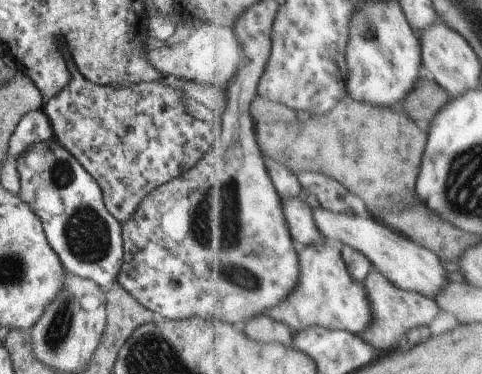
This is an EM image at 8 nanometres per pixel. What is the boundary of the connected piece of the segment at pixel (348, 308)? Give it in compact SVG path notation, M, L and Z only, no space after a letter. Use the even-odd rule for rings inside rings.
M320 241L299 249L299 257L299 287L285 301L267 310L267 314L290 325L296 333L315 324L356 334L364 332L373 323L371 295L365 284L351 275L341 251Z

